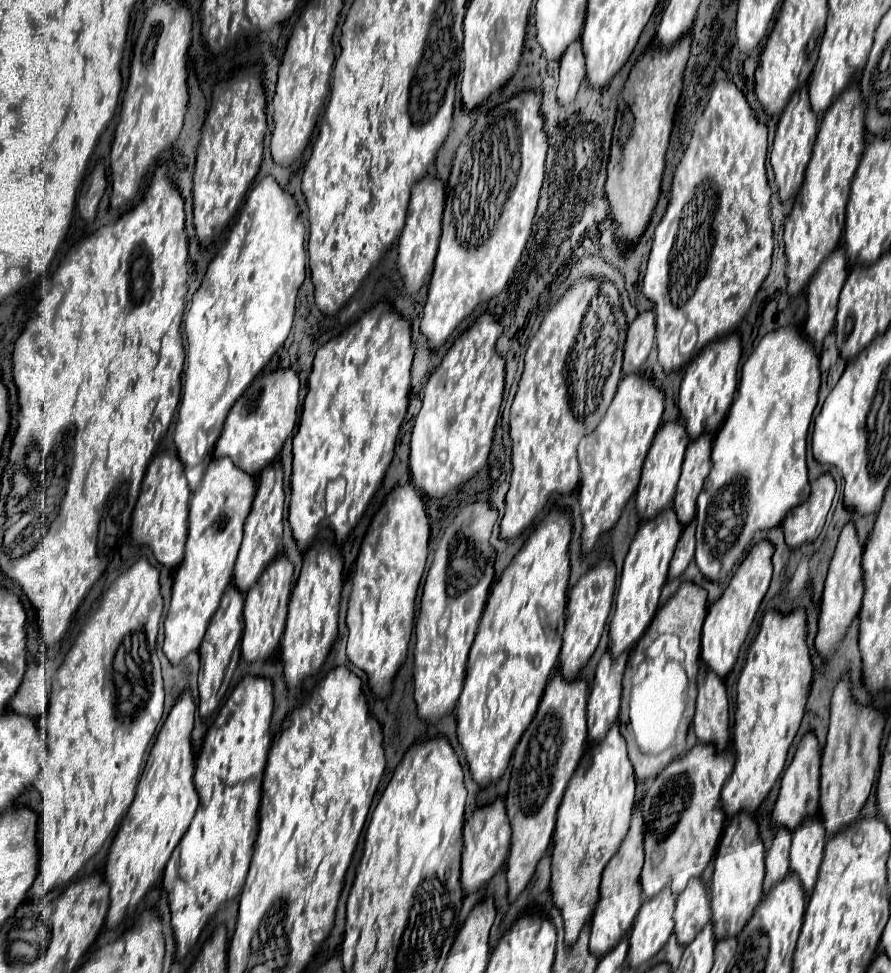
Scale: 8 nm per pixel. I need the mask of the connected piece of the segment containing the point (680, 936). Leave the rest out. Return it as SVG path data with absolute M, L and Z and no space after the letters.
M701 879L687 883L683 893L677 897L675 909L675 935L681 945L687 945L711 919L709 891Z

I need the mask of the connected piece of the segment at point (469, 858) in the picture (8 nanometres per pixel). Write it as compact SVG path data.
M495 799L493 803L477 809L471 819L465 823L463 831L463 863L461 863L461 885L463 891L477 891L483 883L487 883L497 869L503 867L509 853L511 825L507 819L505 803Z

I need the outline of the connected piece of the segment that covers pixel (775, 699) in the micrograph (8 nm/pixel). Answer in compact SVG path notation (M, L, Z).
M797 609L787 615L779 611L765 613L737 681L733 727L735 769L721 791L721 807L727 817L733 817L739 811L755 813L785 767L787 751L803 719L813 679L813 665L805 641L805 609Z

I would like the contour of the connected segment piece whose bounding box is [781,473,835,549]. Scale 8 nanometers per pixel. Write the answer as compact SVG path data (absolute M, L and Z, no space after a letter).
M829 473L817 477L811 483L809 499L791 509L781 523L787 547L793 549L817 539L817 535L825 525L825 517L829 513L833 495L835 495L835 481Z

